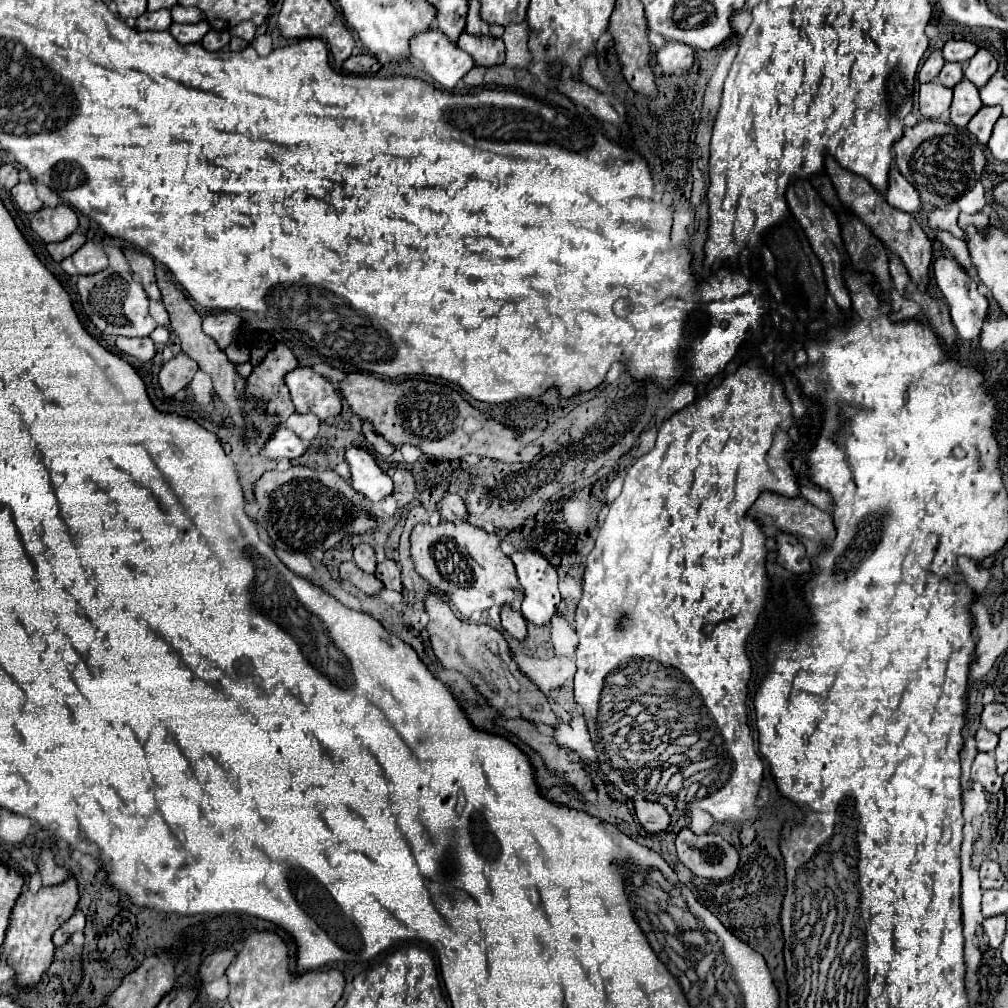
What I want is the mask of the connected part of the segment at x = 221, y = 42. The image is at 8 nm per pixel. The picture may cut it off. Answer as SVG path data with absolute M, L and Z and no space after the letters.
M209 30L203 40L201 40L201 46L209 52L217 52L217 50L223 50L227 44L229 44L231 36L227 30Z

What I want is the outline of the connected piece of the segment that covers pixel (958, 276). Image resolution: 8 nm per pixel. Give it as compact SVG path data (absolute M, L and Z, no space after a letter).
M941 256L935 260L933 274L935 274L935 282L937 282L939 290L943 292L943 296L949 302L951 320L959 332L959 338L965 342L977 340L981 334L981 328L983 328L983 320L987 316L987 298L979 292L979 280L975 276L971 276L961 264L957 264L949 256Z

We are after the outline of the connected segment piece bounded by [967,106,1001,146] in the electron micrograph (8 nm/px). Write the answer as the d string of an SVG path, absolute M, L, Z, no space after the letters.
M983 106L977 112L977 116L973 116L971 122L967 124L969 132L975 134L975 138L979 140L981 146L987 146L987 142L991 138L991 132L993 132L993 126L995 126L999 116L1001 116L1001 108L999 106Z

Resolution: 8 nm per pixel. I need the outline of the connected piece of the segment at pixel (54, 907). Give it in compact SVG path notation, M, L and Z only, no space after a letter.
M69 876L63 884L57 886L41 886L37 894L31 894L27 888L21 892L13 908L11 926L7 930L7 938L1 950L7 962L15 968L21 986L33 986L35 982L39 982L39 978L53 960L55 946L51 942L51 936L77 910L77 902L79 902L79 886L75 876Z

